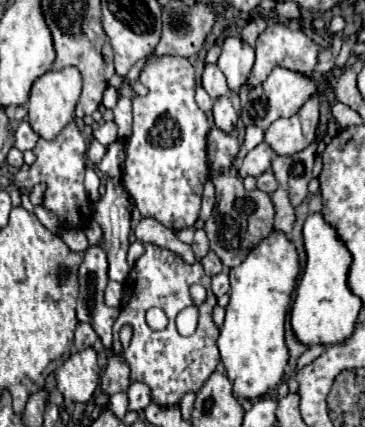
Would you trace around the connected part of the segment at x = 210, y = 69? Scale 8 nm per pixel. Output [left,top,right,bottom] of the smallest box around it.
[202,64,230,98]

